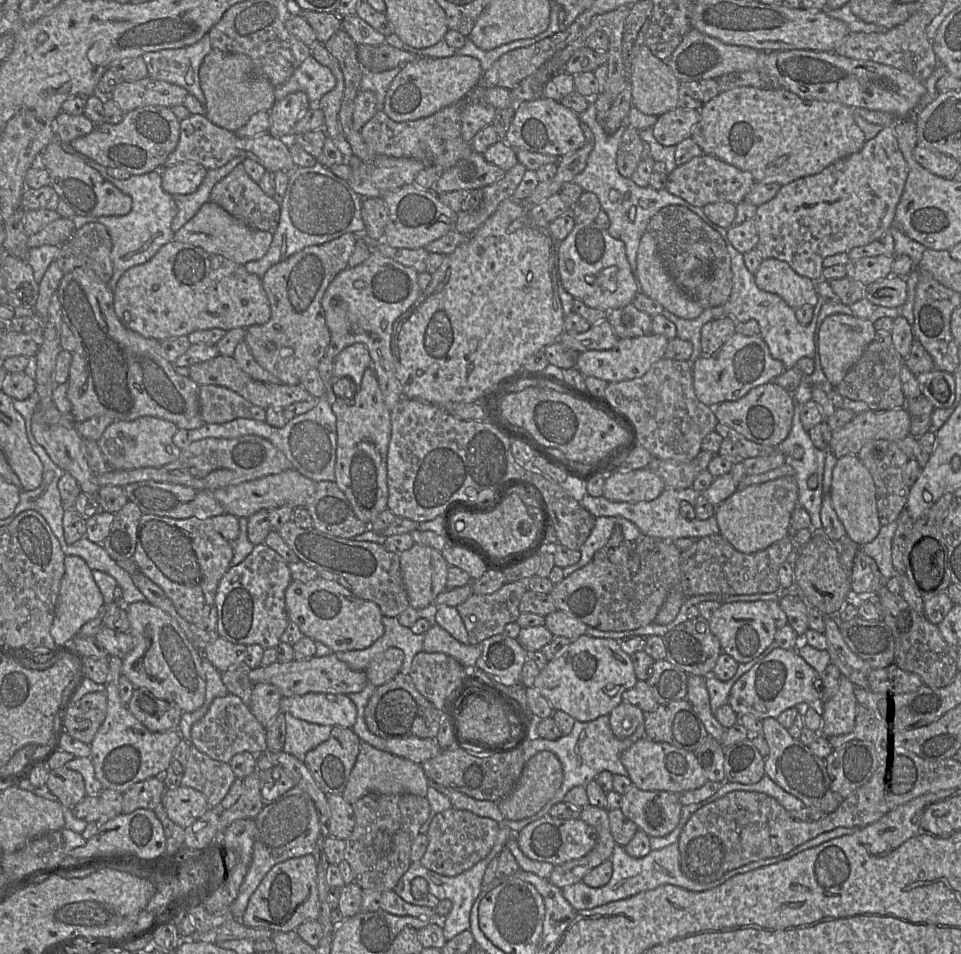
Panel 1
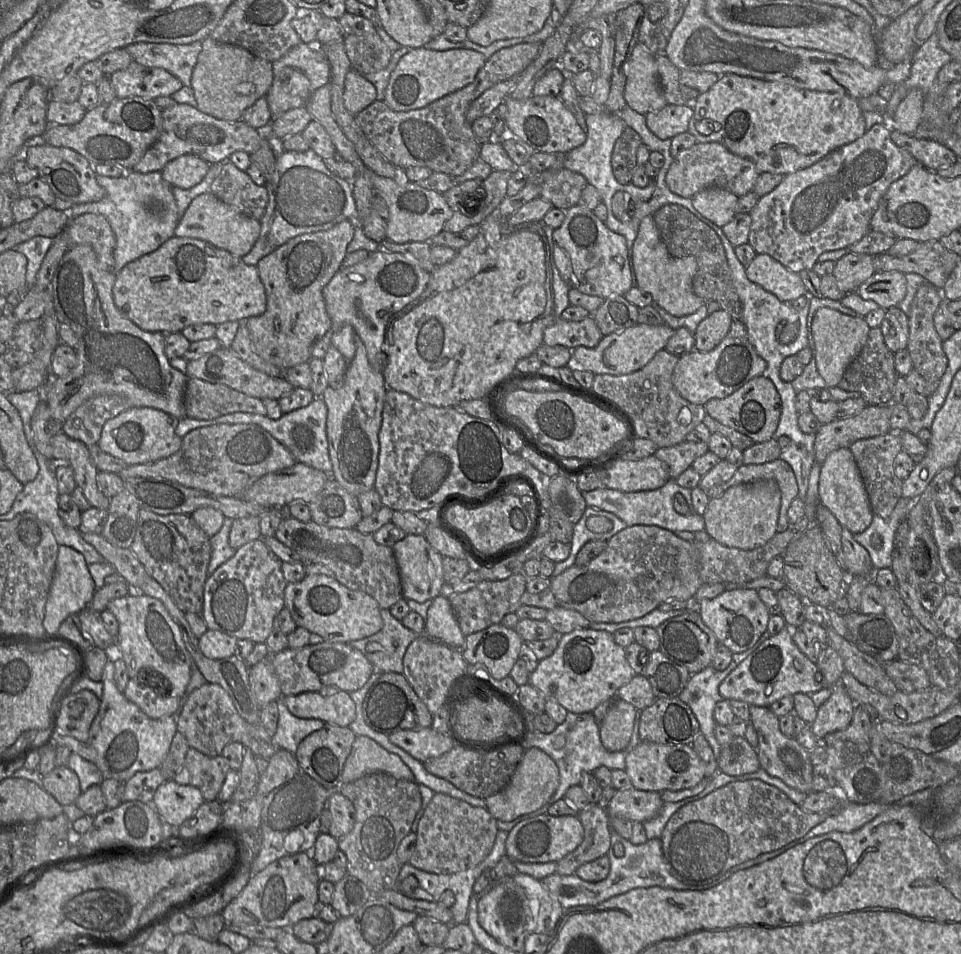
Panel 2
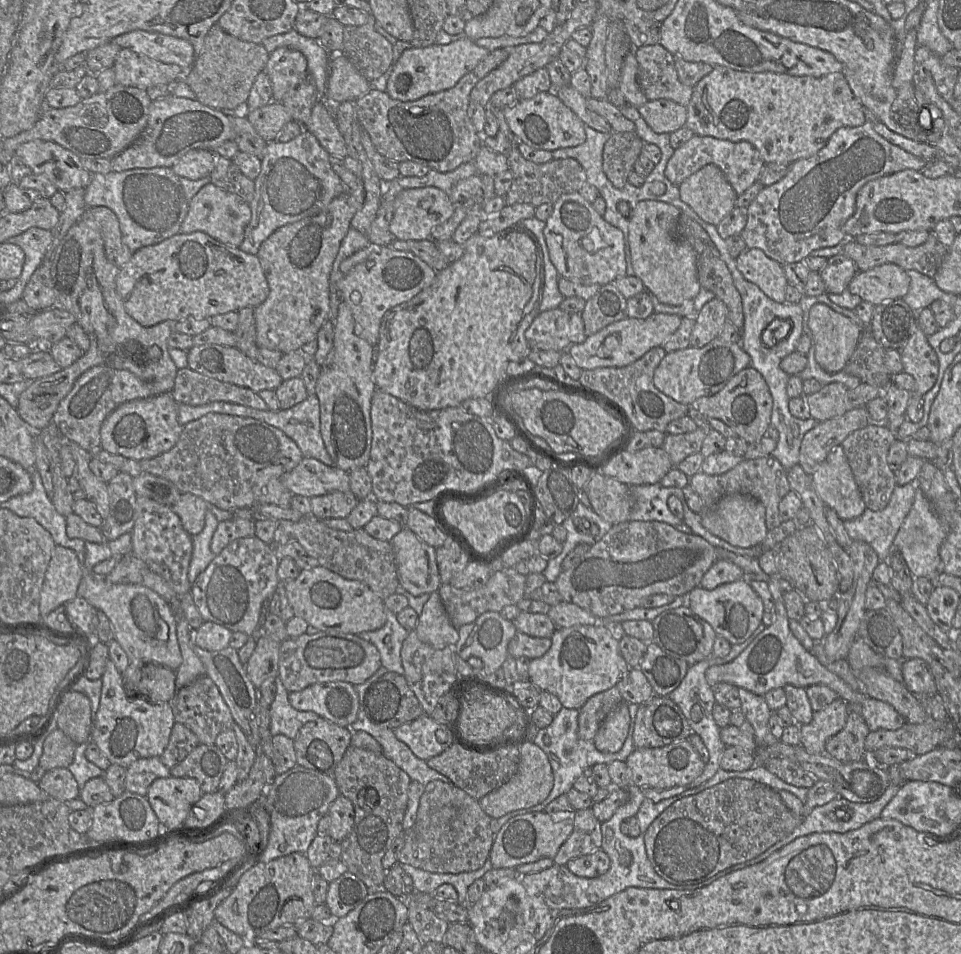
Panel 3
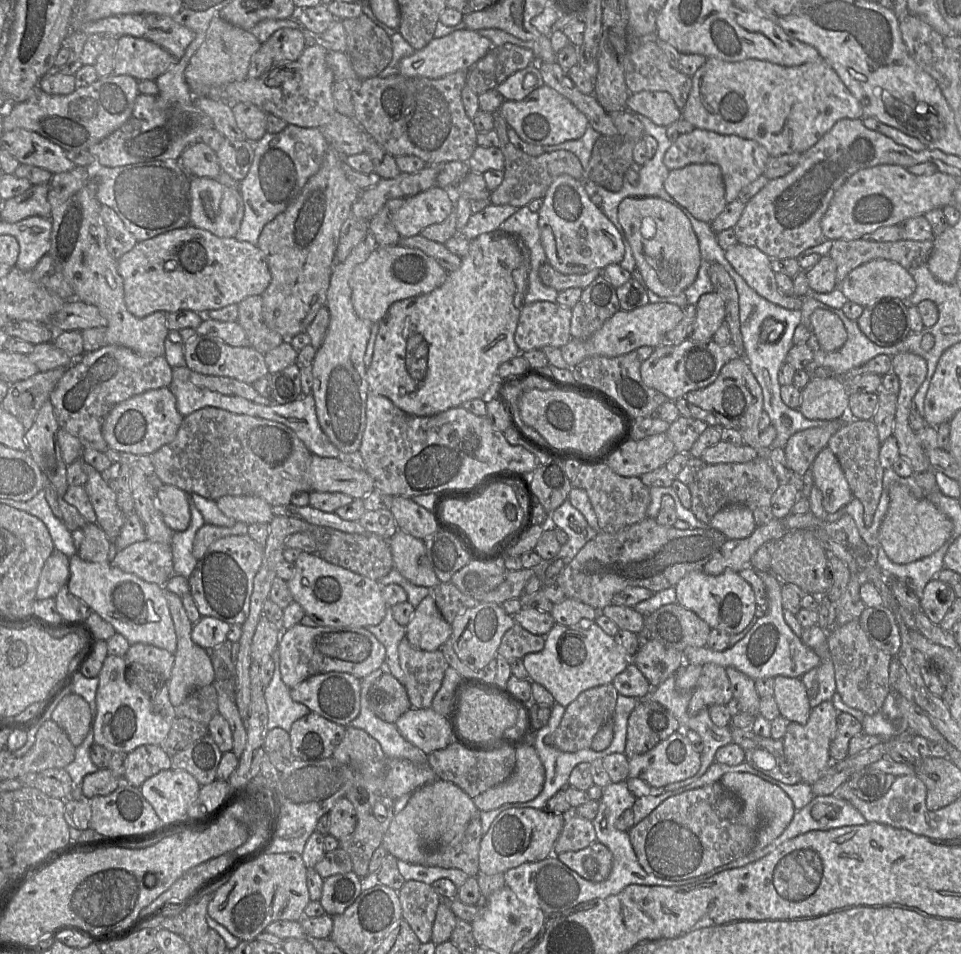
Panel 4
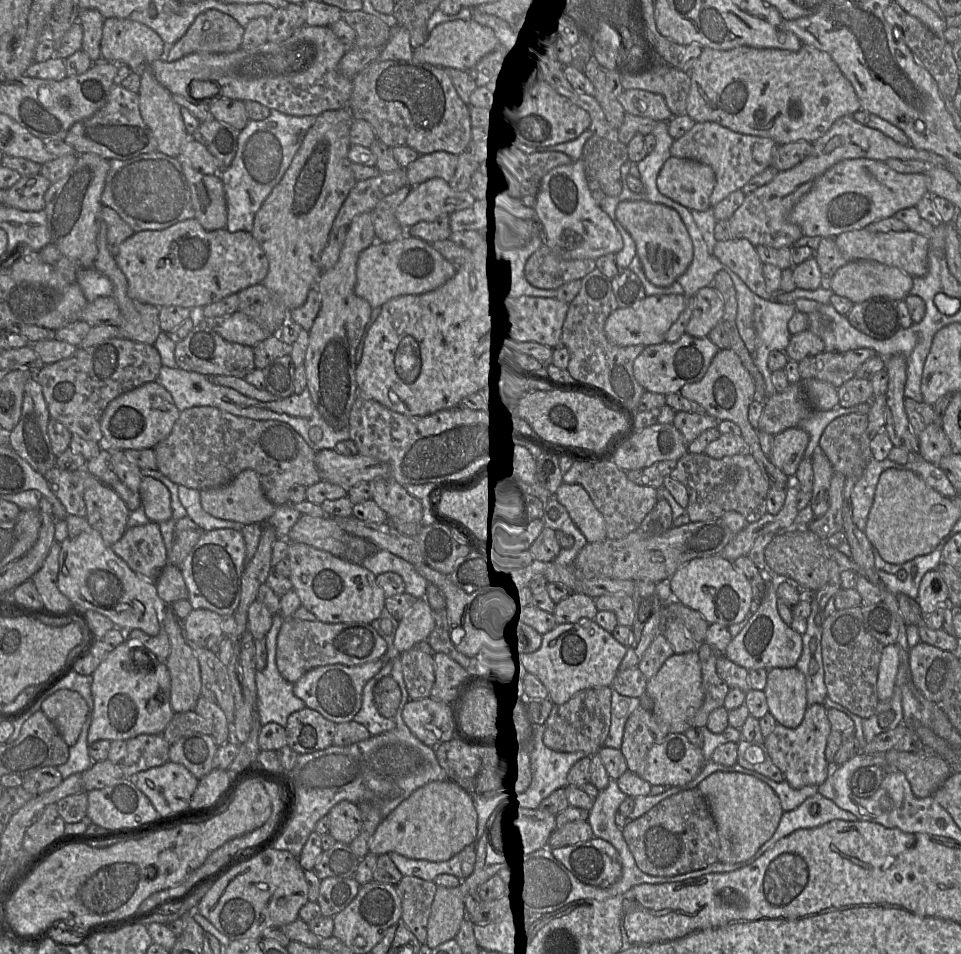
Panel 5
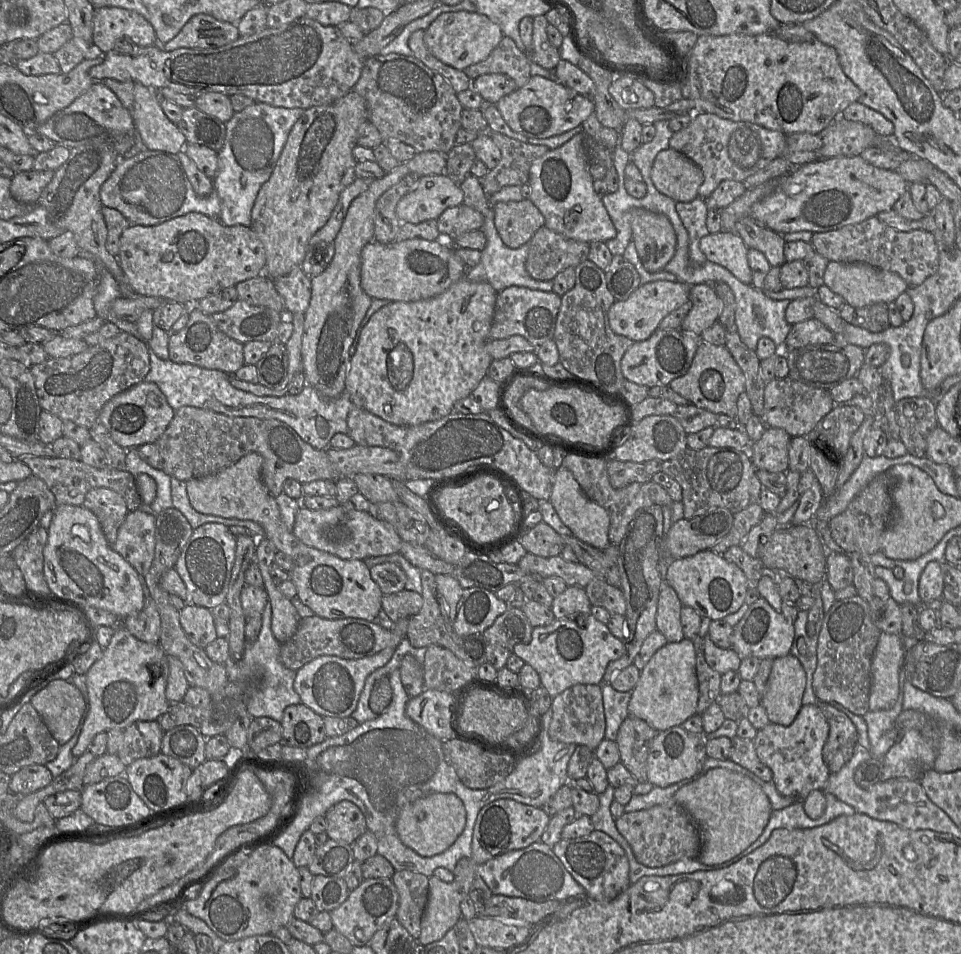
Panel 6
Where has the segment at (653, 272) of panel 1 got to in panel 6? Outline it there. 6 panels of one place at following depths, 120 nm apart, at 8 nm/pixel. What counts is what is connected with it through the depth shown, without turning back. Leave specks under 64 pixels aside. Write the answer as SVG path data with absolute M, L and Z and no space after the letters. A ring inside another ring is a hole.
M643 208L631 211L632 241L644 268L664 270L676 252L677 236L669 218Z

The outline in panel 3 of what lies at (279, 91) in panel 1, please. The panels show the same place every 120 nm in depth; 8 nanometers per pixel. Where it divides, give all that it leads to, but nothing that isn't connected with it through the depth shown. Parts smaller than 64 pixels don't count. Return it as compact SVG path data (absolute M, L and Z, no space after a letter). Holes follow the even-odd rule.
M293 28L289 32L265 39L262 45L269 54L279 47L288 47L300 51L307 59L308 74L316 86L320 100L323 97L326 98L331 55L318 39L303 36Z

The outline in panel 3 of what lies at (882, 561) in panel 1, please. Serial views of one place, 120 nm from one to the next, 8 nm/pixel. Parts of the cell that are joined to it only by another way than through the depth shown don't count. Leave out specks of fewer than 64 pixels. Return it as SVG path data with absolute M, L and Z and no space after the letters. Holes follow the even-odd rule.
M916 483L897 485L888 505L881 511L865 509L863 514L853 520L843 521L843 525L852 540L868 543L878 555L880 561L885 561L893 554L893 542L905 518L909 514L915 500Z

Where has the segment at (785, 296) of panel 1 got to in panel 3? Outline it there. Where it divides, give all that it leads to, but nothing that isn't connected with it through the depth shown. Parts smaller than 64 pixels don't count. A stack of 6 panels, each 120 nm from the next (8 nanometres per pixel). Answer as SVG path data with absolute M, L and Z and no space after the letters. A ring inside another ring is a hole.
M747 248L735 261L746 280L756 284L770 299L778 303L786 302L788 280L782 264L759 248Z

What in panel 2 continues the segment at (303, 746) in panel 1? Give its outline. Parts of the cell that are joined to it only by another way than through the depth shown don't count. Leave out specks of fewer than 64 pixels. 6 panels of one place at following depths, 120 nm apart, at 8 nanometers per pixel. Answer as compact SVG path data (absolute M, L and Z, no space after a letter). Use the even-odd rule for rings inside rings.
M281 696L276 700L279 711L277 730L272 737L273 745L296 753L300 742L311 733L323 728L325 722L319 719L303 719L291 714Z

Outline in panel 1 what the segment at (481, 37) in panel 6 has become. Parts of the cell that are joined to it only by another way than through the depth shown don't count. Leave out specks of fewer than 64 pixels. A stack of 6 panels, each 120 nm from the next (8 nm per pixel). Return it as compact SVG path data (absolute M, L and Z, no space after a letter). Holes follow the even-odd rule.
M455 54L445 58L421 56L405 64L392 81L383 111L396 121L412 121L431 116L446 106L464 102L483 74L480 61L471 56Z

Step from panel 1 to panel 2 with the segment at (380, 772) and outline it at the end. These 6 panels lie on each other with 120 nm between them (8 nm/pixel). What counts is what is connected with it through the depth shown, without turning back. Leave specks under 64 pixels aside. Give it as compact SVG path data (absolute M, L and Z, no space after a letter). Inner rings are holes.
M356 736L344 764L342 784L376 772L387 773L397 779L415 781L412 771L398 755L388 752L367 736Z

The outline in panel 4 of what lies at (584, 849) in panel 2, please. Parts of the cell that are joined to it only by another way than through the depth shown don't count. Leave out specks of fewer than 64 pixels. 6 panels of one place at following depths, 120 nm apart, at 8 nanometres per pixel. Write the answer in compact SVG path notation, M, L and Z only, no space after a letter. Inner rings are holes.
M565 813L565 823L553 847L553 855L578 851L597 841L592 821L576 813Z

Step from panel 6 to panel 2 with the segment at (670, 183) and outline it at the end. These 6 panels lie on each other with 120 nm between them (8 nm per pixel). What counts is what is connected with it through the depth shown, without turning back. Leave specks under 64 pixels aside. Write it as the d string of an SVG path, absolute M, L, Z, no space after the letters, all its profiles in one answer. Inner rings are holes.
M719 187L705 188L691 198L693 206L721 228L736 215L738 199L731 191Z

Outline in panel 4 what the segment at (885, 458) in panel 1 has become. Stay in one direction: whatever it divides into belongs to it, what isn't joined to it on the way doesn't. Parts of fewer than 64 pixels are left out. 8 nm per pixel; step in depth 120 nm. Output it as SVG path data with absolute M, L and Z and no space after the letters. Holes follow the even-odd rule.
M850 420L836 431L827 445L837 457L853 496L863 505L863 518L867 527L872 524L883 490L885 469L879 460L881 444L877 427L872 420Z

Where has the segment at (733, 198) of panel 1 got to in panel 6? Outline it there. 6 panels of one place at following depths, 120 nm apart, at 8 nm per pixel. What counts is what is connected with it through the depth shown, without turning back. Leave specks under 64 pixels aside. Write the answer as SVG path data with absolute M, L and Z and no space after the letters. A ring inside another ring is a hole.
M696 112L688 126L673 133L669 145L690 158L702 169L704 181L699 188L698 197L706 199L722 181L735 180L743 182L746 178L768 165L772 160L781 156L786 137L787 135L780 131L770 130L755 123L732 121L713 113Z

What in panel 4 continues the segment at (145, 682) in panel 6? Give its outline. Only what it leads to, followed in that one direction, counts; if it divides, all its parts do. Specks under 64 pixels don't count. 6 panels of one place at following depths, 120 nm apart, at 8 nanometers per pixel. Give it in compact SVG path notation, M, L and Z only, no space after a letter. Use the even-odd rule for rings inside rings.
M114 655L105 658L98 679L94 743L112 753L126 754L142 745L160 746L176 718L175 707L170 703L166 684L157 688L153 694L146 694L140 687L126 679L124 657Z

